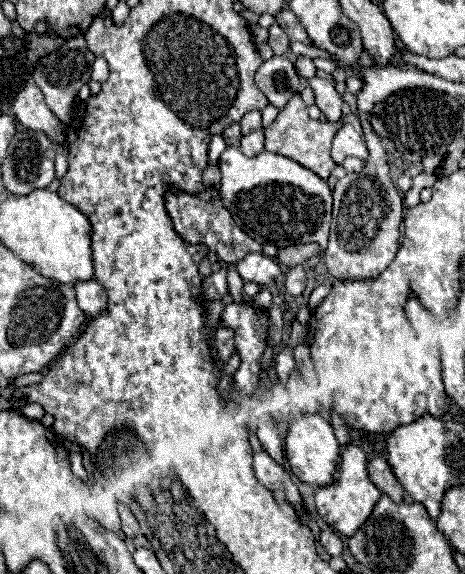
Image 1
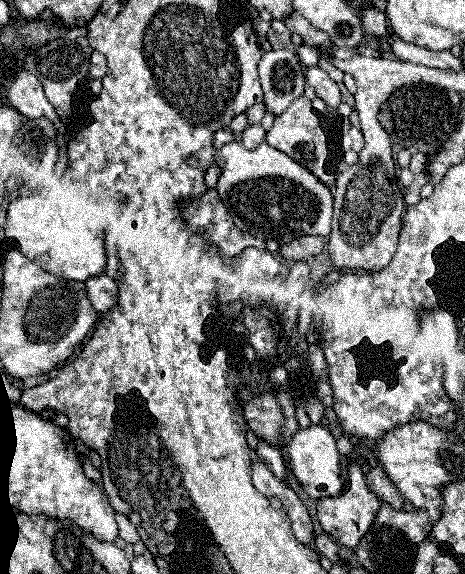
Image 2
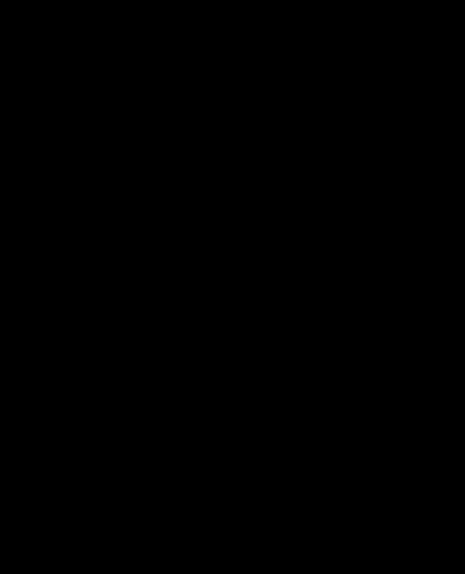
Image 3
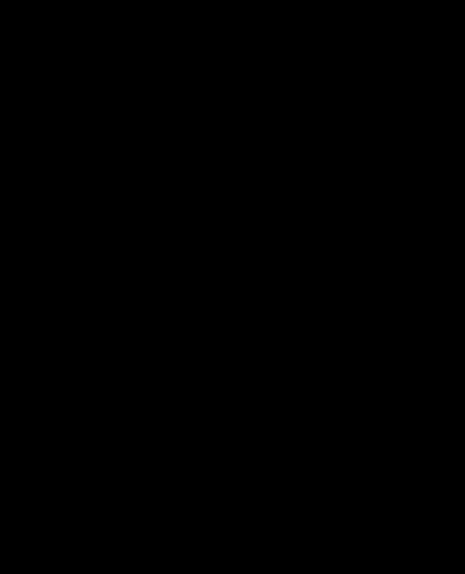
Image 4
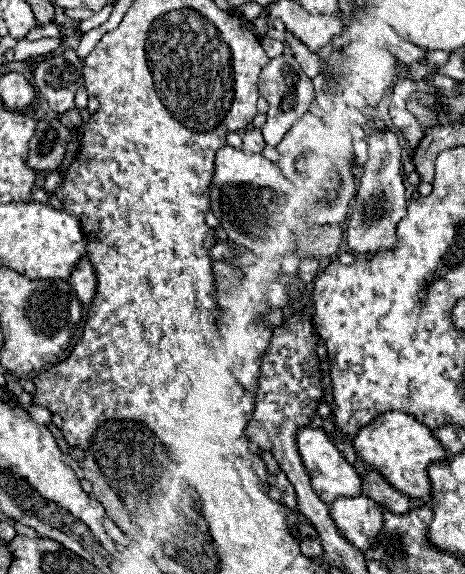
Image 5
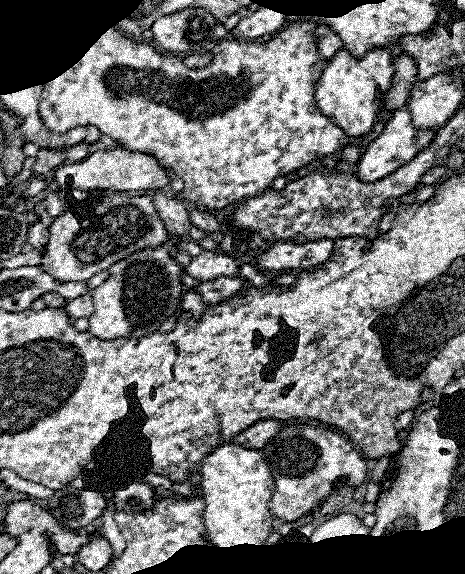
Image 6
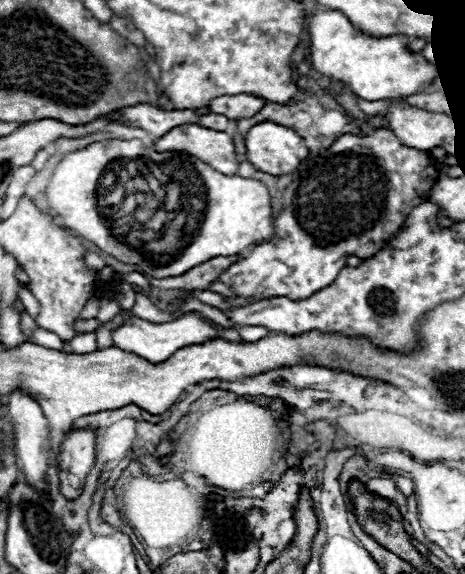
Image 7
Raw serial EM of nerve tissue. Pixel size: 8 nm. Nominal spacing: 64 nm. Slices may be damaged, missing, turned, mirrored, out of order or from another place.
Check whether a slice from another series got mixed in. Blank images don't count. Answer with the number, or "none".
7

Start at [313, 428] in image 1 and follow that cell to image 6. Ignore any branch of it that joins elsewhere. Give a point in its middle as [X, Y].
[399, 142]

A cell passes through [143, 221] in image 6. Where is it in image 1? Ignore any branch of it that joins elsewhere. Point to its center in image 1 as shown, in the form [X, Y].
[295, 136]

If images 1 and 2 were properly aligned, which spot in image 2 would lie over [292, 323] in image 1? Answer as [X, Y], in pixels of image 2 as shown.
[306, 321]

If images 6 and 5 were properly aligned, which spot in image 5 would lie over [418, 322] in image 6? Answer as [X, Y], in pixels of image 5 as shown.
[147, 462]

